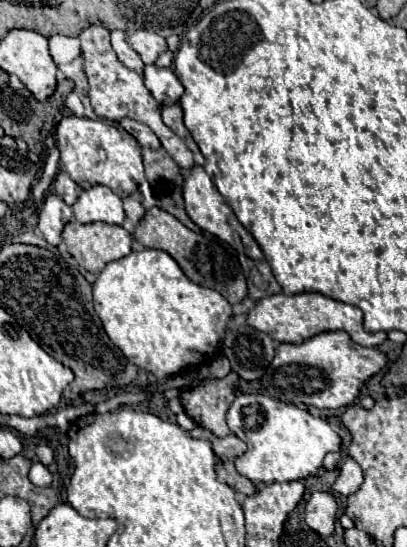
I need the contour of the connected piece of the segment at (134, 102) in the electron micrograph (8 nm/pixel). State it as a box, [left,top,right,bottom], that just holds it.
[80,25,194,169]

